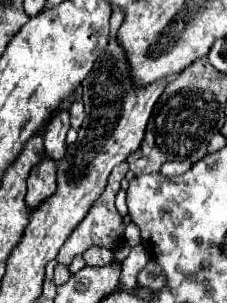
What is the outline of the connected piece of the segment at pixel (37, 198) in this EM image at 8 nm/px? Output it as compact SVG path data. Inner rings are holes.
M52 158L40 160L28 176L28 194L26 204L38 206L44 198L52 196L56 192L56 162Z

